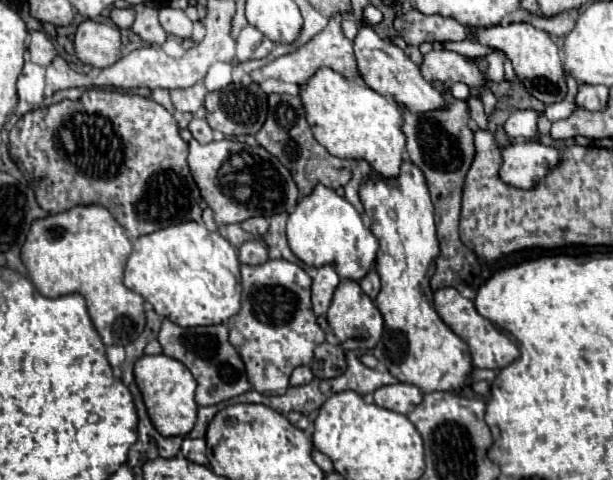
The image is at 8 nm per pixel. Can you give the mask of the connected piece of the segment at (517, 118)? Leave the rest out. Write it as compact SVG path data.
M517 110L505 122L505 132L511 140L531 140L537 136L537 112L535 110Z

